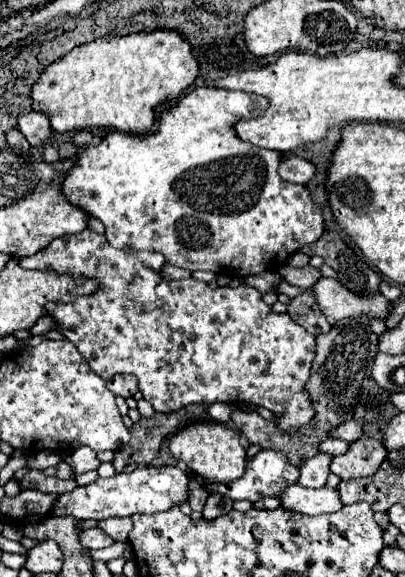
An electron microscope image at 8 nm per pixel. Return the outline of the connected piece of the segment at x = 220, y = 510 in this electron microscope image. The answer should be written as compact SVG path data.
M211 494L205 508L203 508L203 516L205 518L217 518L217 516L223 516L223 514L227 514L231 510L233 510L233 500L231 498Z

